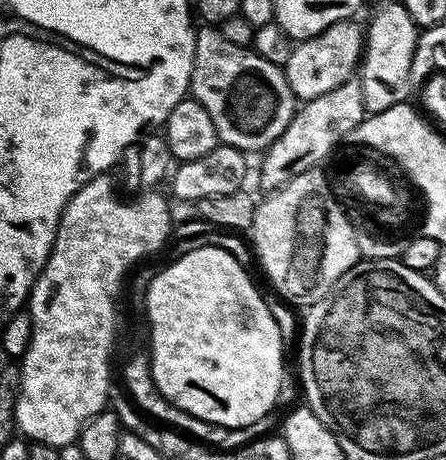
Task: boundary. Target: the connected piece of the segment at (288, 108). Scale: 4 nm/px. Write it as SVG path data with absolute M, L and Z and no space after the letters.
M202 28L197 30L194 38L194 70L190 76L189 96L199 101L208 115L212 115L212 123L216 123L216 135L221 144L241 149L247 155L253 155L257 149L269 149L273 141L284 135L296 112L296 98L290 89L285 68L268 63L268 59L260 59L253 48L241 49L236 47L236 43L228 43L228 39L224 39L217 28Z

